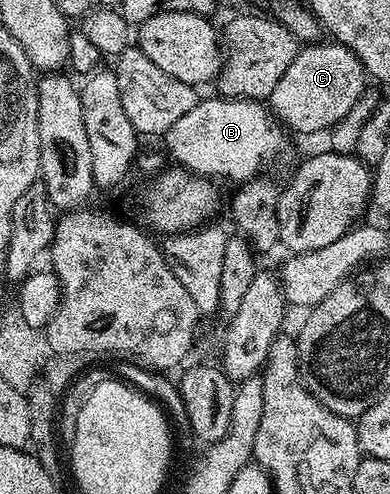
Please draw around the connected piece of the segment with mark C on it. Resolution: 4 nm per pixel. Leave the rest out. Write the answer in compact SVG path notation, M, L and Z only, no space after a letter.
M334 40L325 42L304 45L299 55L293 60L293 64L285 68L285 76L281 76L277 88L273 88L269 109L288 131L300 130L303 134L315 134L318 130L330 131L331 127L337 125L342 118L349 116L349 110L353 108L353 104L357 104L359 97L368 89L369 75L363 69L361 60L357 60L355 53L348 46L340 46Z

